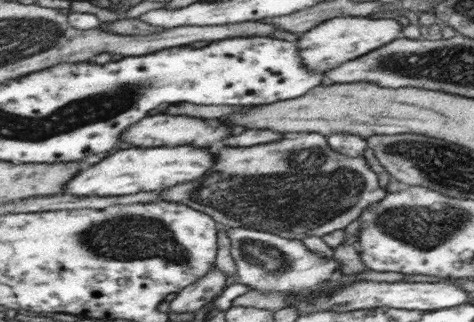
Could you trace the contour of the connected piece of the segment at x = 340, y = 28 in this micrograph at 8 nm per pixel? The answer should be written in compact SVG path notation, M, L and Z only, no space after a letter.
M368 16L334 17L303 32L303 35L297 38L297 45L301 45L301 57L305 57L305 65L309 65L309 69L313 69L315 73L325 73L345 61L351 61L397 39L401 31L400 22L396 19L393 21L385 18L372 19Z

